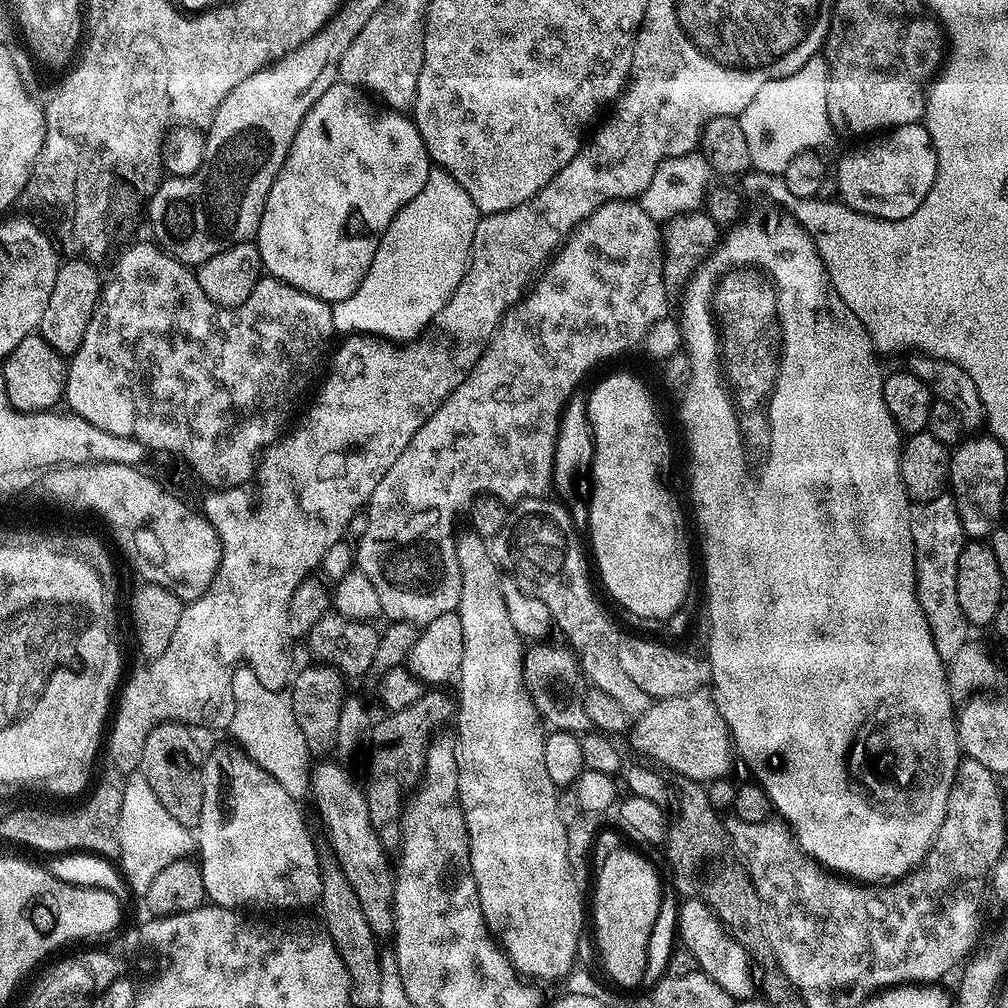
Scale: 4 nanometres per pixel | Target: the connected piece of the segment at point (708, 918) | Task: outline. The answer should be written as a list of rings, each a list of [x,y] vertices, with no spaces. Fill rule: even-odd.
[[[685,899],[679,905],[676,930],[679,943],[684,943],[685,950],[696,959],[695,967],[699,971],[714,978],[714,982],[718,982],[718,986],[722,986],[733,1001],[753,999],[756,984],[752,981],[752,961],[707,905],[700,900]]]

